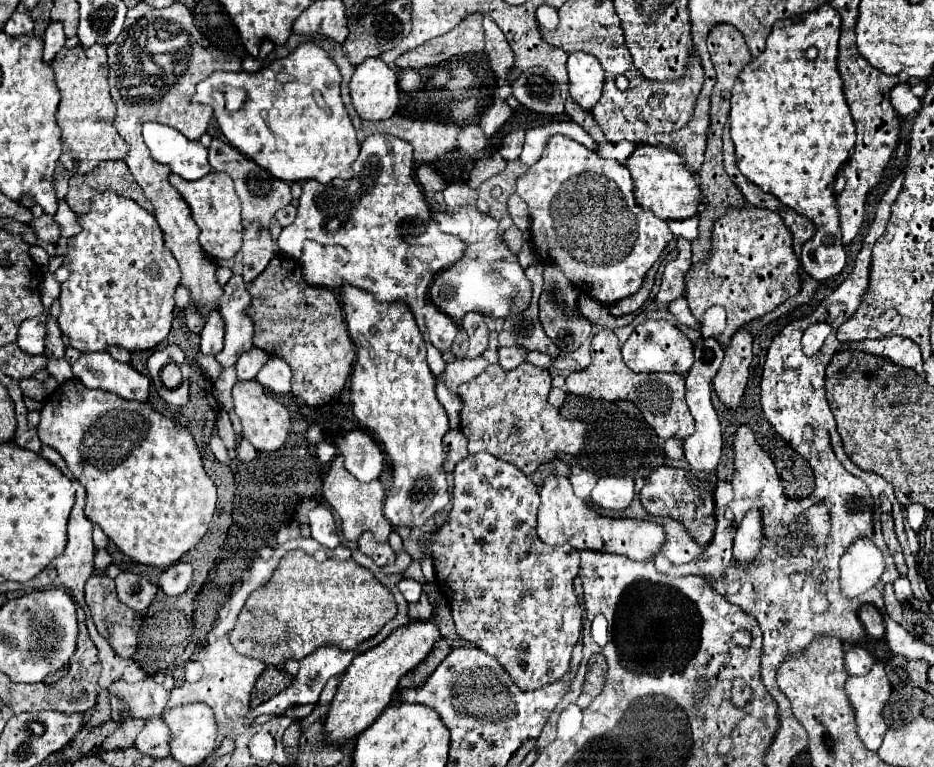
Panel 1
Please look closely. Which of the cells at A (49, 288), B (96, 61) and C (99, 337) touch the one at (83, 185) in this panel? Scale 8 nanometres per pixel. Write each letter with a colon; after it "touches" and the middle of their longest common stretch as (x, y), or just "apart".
A: apart
B: touches (97, 165)
C: touches (118, 195)

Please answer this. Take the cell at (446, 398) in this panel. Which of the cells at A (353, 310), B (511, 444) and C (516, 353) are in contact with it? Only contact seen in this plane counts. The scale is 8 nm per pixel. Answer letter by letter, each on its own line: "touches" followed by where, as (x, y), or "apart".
A: touches (440, 402)
B: touches (460, 410)
C: apart

